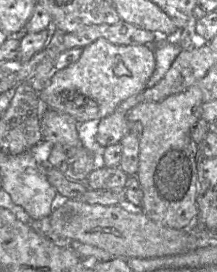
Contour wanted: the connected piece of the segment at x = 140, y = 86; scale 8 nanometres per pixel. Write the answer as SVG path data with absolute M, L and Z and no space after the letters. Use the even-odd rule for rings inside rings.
M98 39L84 47L78 61L62 70L57 70L51 77L47 90L54 85L54 91L58 87L60 103L64 105L65 113L70 115L77 123L101 120L111 115L120 103L145 90L147 82L155 69L154 46L150 45L115 45L105 39ZM66 101L73 101L71 108Z

